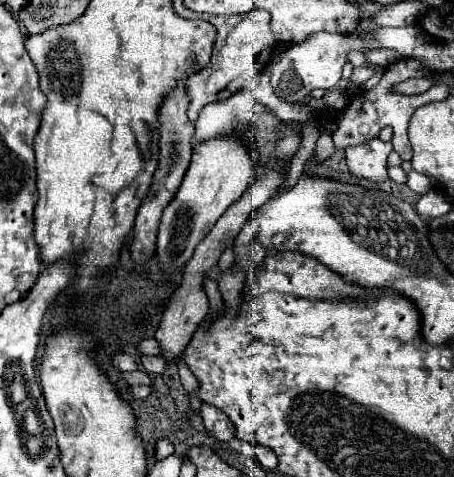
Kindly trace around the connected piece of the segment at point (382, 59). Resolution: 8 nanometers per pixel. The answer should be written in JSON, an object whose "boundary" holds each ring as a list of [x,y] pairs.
{"boundary":[[[377,51],[375,55],[371,55],[371,57],[367,57],[371,63],[377,63],[377,65],[383,65],[383,67],[387,67],[389,63],[393,63],[393,61],[399,61],[399,59],[403,59],[399,53],[395,53],[395,51]]]}

